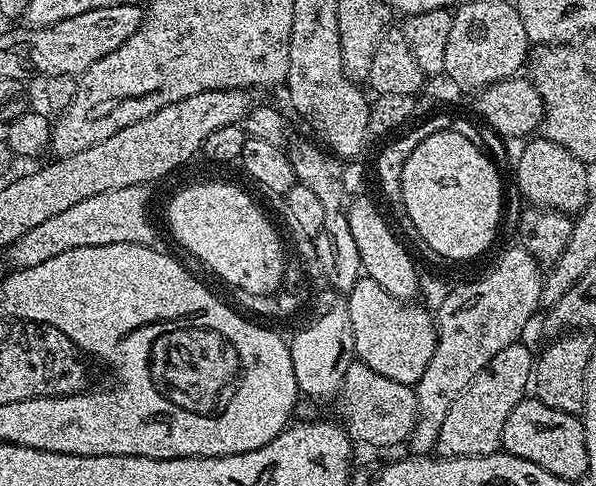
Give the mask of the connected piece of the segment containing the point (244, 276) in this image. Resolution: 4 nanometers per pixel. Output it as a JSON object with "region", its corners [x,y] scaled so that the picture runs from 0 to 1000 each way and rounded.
{"region":[[[336,374],[331,383],[315,383],[289,407],[282,424],[282,457],[289,463],[289,481],[324,523],[337,531],[366,570],[389,588],[398,588],[409,605],[458,605],[477,576],[480,537],[477,514],[470,508],[470,490],[450,449],[430,426],[430,416],[409,391],[388,383],[383,374]]]}

